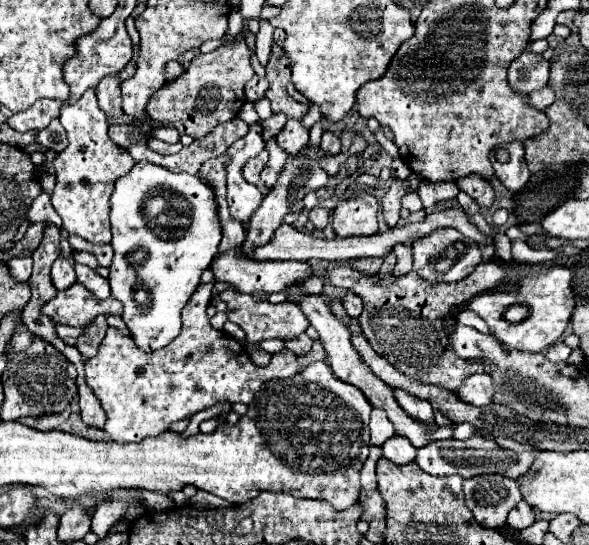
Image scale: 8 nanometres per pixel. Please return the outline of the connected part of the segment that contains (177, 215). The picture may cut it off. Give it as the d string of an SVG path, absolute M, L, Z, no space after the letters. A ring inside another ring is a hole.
M136 162L134 168L116 180L112 194L112 248L114 260L110 264L110 288L116 300L124 304L122 320L130 328L136 344L144 352L152 352L172 342L180 334L180 312L188 298L200 284L202 272L210 266L222 238L220 222L216 220L216 204L212 204L212 190L192 174L174 174L150 162ZM146 202L160 202L158 210L144 212Z

